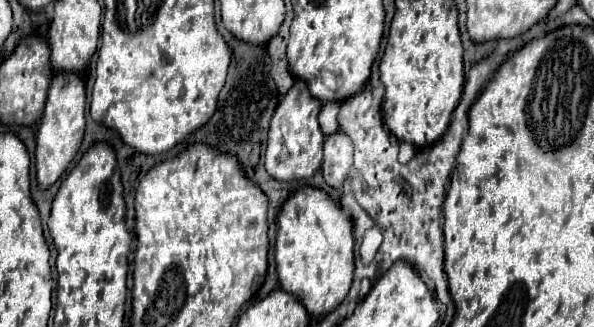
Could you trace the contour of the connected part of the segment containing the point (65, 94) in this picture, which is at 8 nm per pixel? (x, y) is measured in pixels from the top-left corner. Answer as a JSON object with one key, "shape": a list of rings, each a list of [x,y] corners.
{"shape":[[[57,72],[49,86],[47,106],[41,118],[41,126],[37,130],[37,150],[35,150],[35,170],[37,184],[41,190],[47,190],[55,184],[61,174],[67,170],[71,160],[75,158],[85,132],[85,84],[79,74],[61,74]]]}

